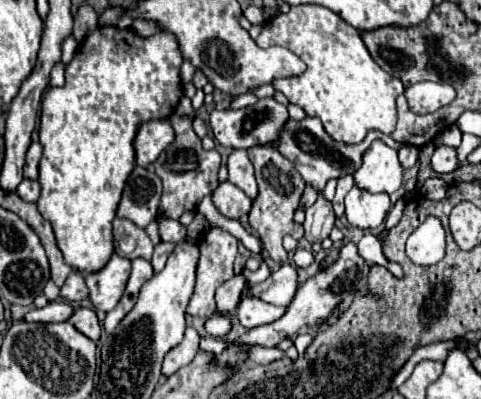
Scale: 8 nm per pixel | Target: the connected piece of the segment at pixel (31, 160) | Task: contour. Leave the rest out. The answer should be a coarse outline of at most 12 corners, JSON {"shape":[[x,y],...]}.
{"shape":[[31,143],[25,157],[25,179],[37,179],[41,145]]}

